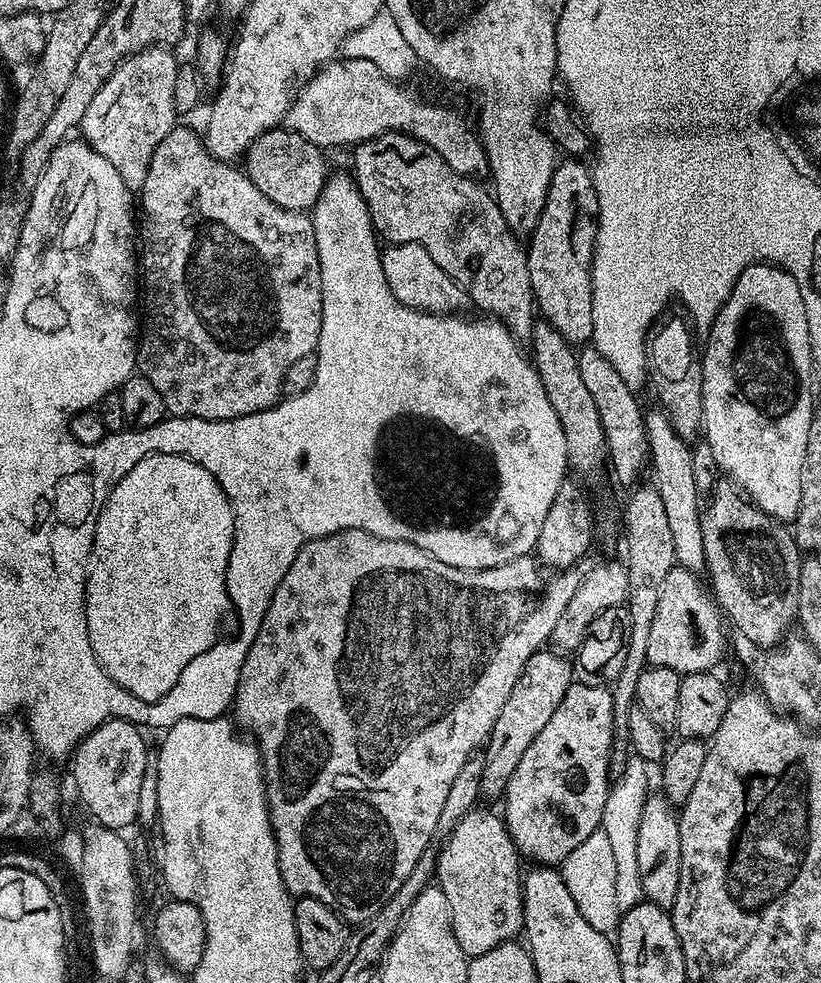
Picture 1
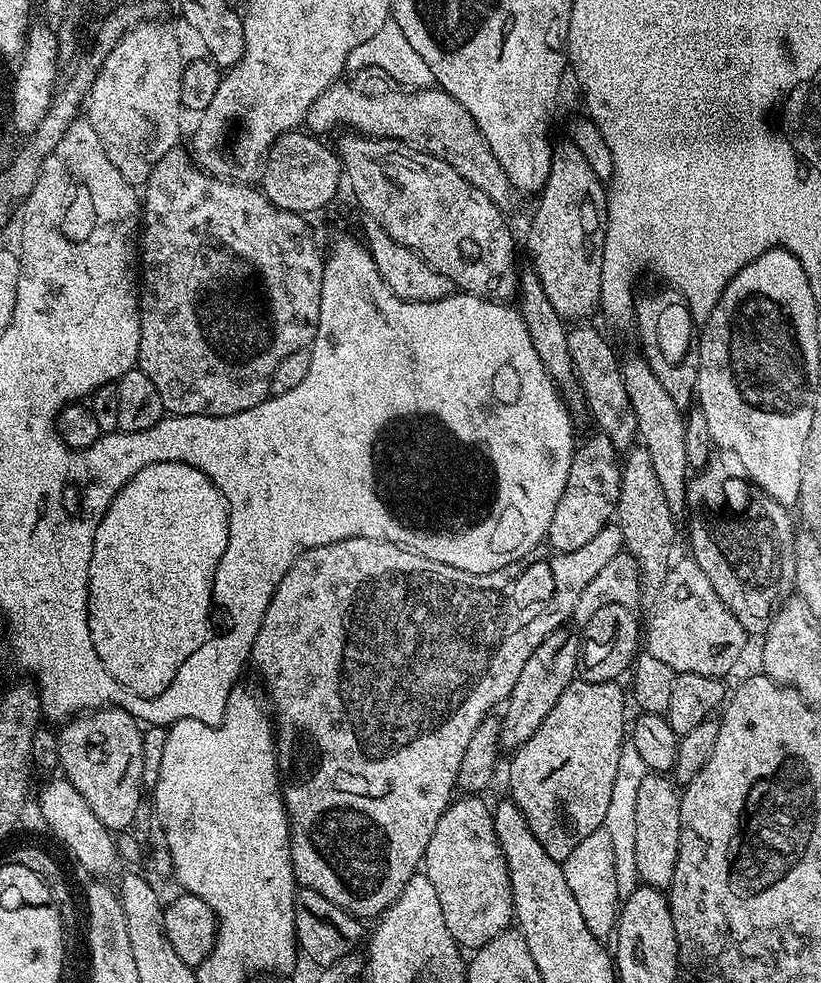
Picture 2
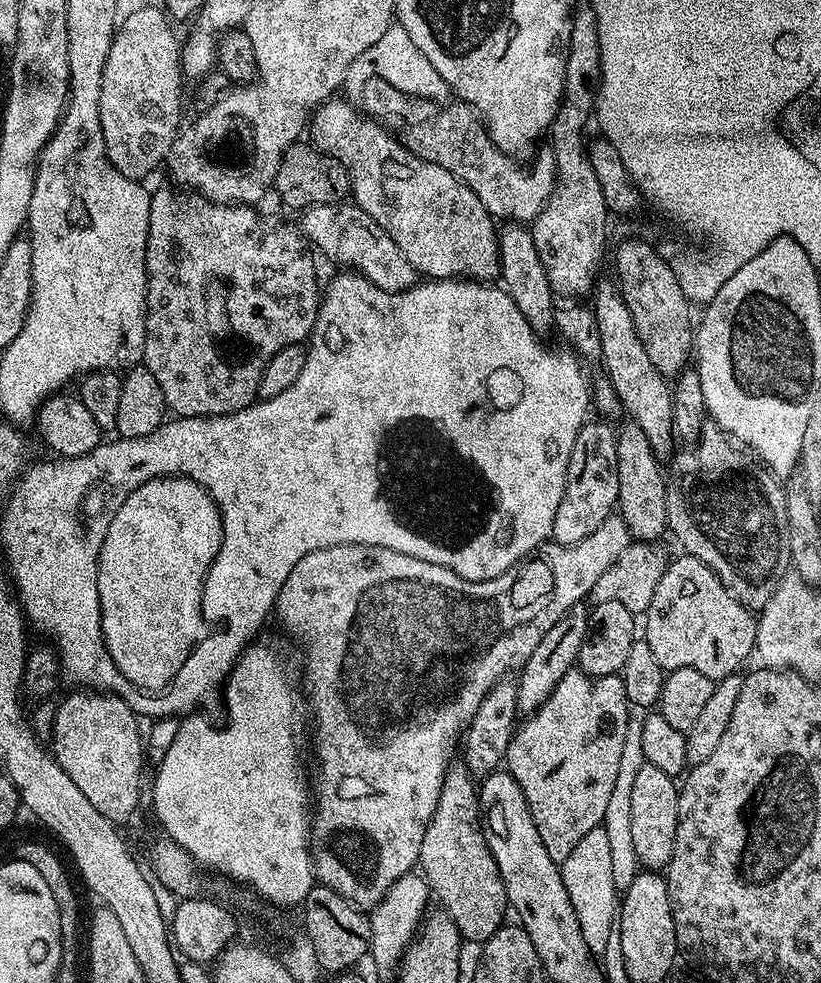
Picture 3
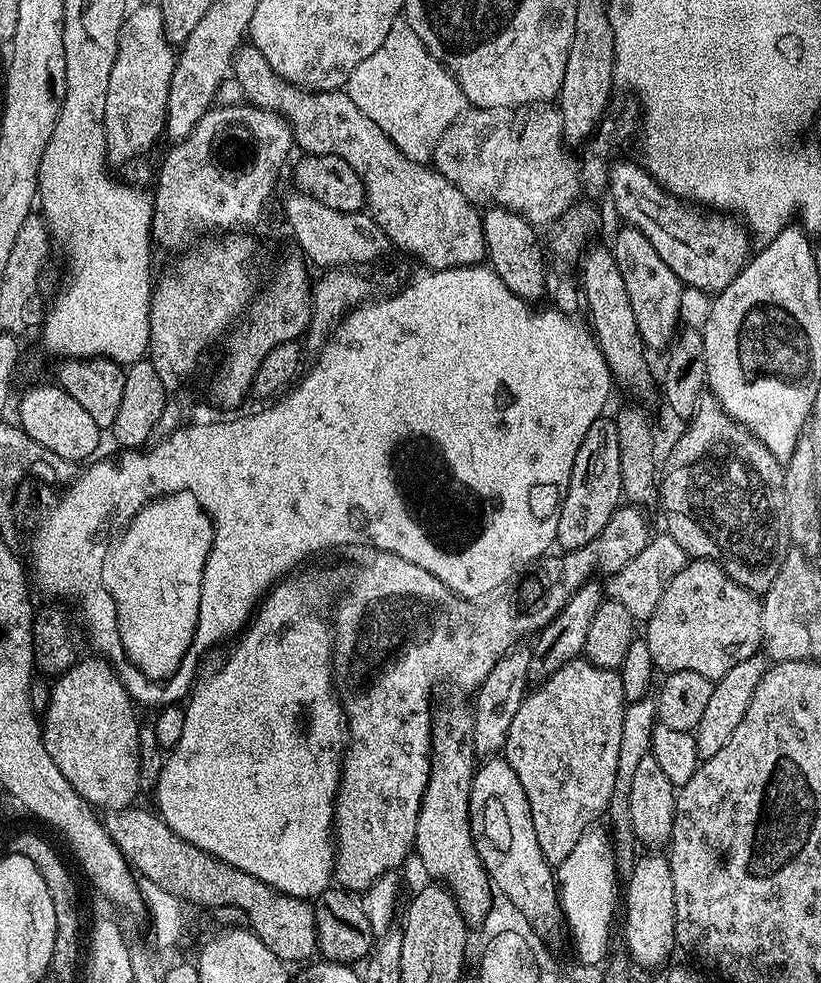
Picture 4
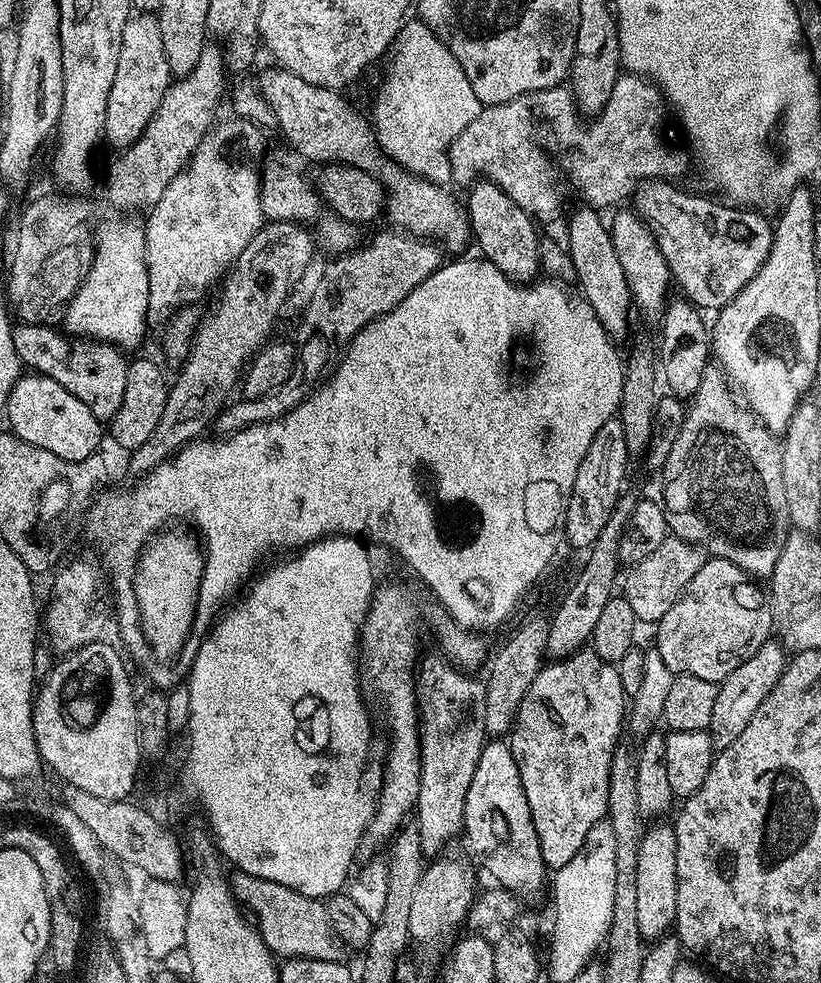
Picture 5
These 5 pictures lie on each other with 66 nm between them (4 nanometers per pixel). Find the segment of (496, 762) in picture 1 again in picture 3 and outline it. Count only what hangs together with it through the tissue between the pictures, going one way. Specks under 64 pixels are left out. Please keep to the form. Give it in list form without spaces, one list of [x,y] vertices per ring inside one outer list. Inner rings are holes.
[[[578,603],[565,616],[560,616],[554,622],[554,626],[550,626],[550,630],[546,630],[542,642],[538,642],[538,646],[534,646],[534,654],[530,654],[524,667],[519,669],[516,680],[517,713],[531,714],[539,710],[542,702],[546,702],[546,698],[550,698],[554,686],[558,686],[558,682],[567,672],[573,671],[584,640],[587,638],[589,613],[584,607],[583,603]]]

